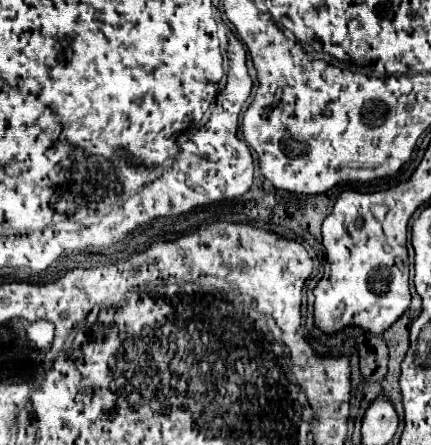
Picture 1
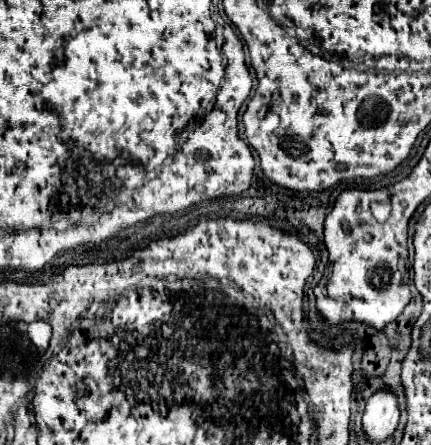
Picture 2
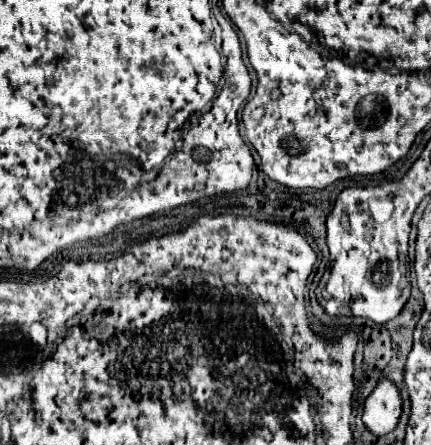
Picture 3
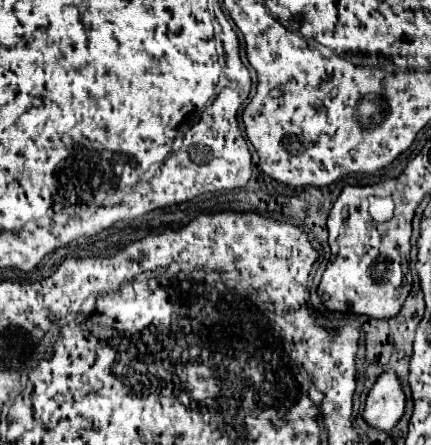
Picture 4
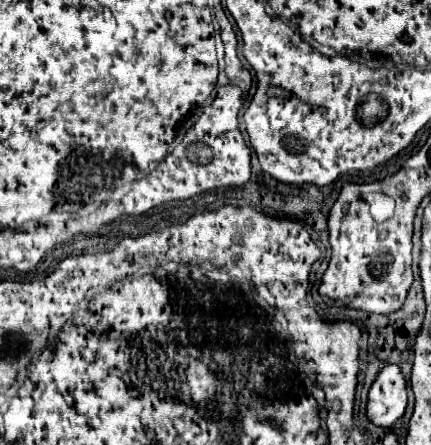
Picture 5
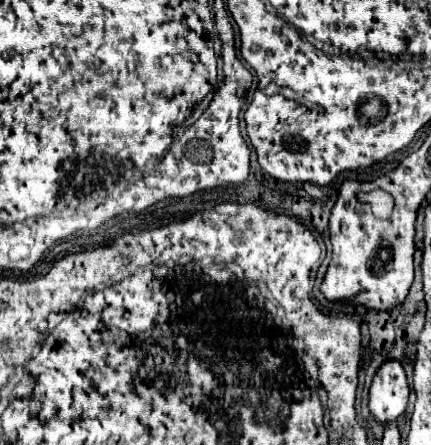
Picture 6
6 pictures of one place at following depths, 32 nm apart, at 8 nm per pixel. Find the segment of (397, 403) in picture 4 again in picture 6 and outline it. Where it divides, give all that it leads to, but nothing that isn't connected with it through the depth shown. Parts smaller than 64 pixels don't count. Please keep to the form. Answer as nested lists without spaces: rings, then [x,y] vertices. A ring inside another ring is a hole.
[[[386,360],[378,370],[370,386],[370,412],[380,420],[396,420],[408,402],[408,380],[400,360]]]

